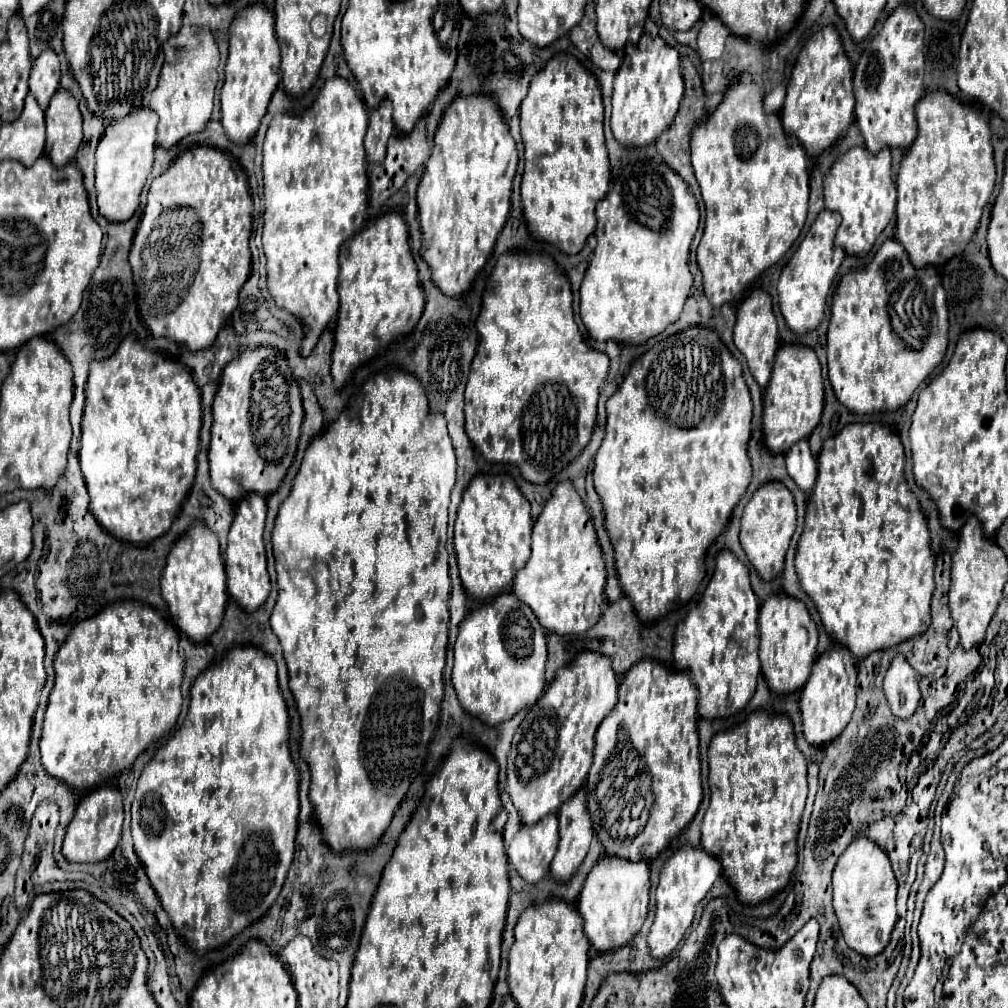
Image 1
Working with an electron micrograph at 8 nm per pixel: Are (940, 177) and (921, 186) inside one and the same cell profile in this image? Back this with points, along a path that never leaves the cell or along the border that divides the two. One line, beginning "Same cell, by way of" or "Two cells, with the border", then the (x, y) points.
Same cell, by way of (927, 177)

